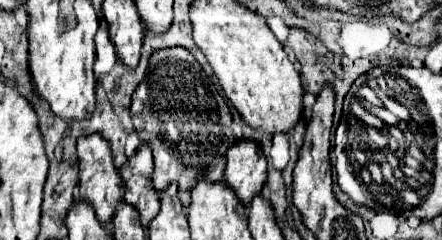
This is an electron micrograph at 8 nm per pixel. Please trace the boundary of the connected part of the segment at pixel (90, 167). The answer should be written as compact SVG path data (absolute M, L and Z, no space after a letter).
M89 134L89 136L77 140L77 152L79 152L79 192L81 192L81 200L87 200L95 208L97 218L103 224L107 224L113 216L113 208L123 198L123 178L115 168L111 146L101 134Z

